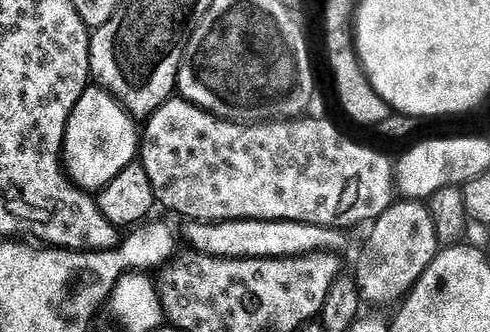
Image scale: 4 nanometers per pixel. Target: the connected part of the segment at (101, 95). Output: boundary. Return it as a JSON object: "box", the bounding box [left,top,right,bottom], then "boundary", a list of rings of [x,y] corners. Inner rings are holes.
{"box":[62,88,140,192],"boundary":[[[87,88],[80,96],[76,108],[66,125],[66,141],[62,144],[64,169],[74,185],[87,192],[97,192],[123,170],[126,165],[135,161],[140,154],[140,130],[136,127],[135,119],[115,100],[108,91],[101,88]]]}

